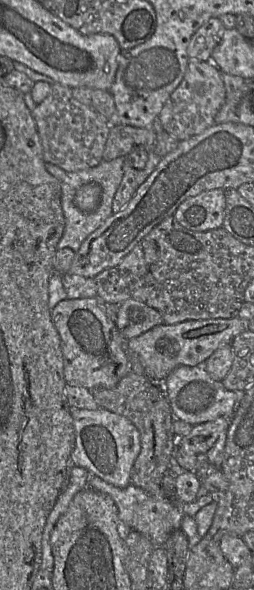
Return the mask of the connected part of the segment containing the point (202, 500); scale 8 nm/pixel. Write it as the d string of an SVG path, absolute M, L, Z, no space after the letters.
M91 473L89 475L88 486L96 491L109 495L113 499L118 510L118 518L120 520L121 533L122 533L122 527L123 527L122 524L124 524L130 529L134 529L140 532L141 534L143 534L144 536L146 536L155 546L163 546L165 542L167 541L167 539L169 538L169 536L174 531L181 529L182 519L184 515L189 515L191 517L194 517L195 514L202 507L211 503L214 500L214 496L208 492L206 495L197 497L197 499L193 502L183 503L182 505L176 505L172 500L170 500L164 494L149 495L147 492L145 492L144 490L135 486L132 483L125 488L119 488Z

